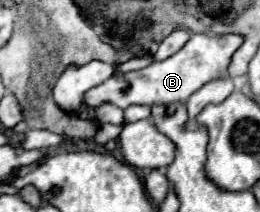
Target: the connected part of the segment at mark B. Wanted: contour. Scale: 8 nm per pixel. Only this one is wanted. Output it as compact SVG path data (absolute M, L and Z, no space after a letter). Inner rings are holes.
M194 33L178 53L168 57L168 61L152 63L150 67L140 69L140 71L112 75L104 83L100 83L100 87L92 87L92 91L86 91L84 103L94 109L104 103L112 103L120 109L128 109L130 105L184 103L196 89L200 89L208 81L214 81L228 73L232 55L240 49L242 43L244 43L244 35L240 35L240 33L224 33L224 35ZM210 59L214 59L214 61L210 61ZM210 63L214 63L212 73L210 73Z

